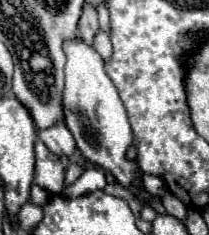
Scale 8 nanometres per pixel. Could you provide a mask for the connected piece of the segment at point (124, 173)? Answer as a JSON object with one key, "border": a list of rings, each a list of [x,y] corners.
{"border":[[[82,37],[68,39],[68,41],[64,41],[62,47],[68,57],[66,83],[64,83],[64,93],[62,93],[64,125],[74,135],[76,147],[80,149],[82,157],[86,161],[94,163],[96,167],[110,171],[122,187],[130,189],[144,205],[150,205],[158,215],[166,215],[162,201],[144,189],[142,171],[138,169],[138,163],[126,157],[126,151],[132,145],[132,129],[130,129],[122,99],[118,97],[114,83],[110,81],[110,77],[104,71],[102,57],[98,55],[98,51],[94,47],[90,47],[86,41],[82,41]]]}

